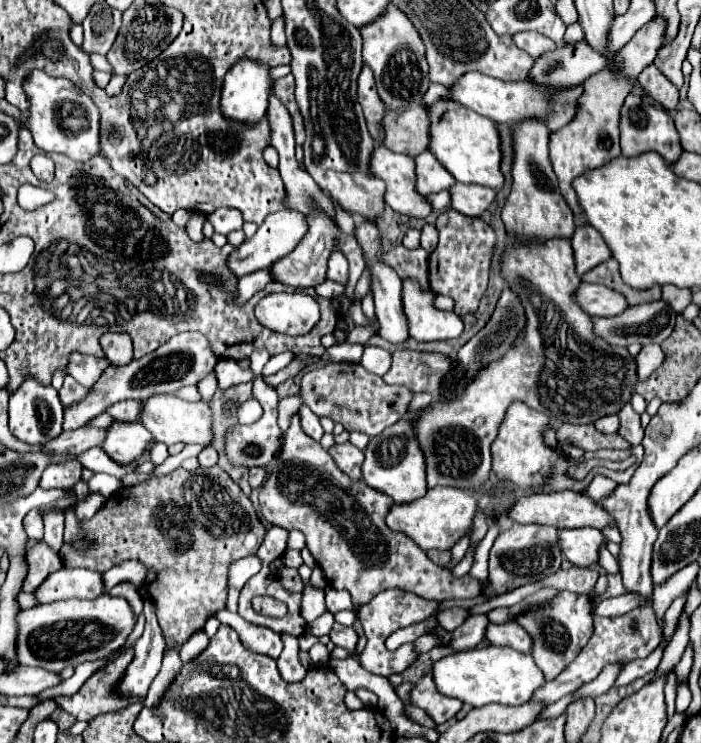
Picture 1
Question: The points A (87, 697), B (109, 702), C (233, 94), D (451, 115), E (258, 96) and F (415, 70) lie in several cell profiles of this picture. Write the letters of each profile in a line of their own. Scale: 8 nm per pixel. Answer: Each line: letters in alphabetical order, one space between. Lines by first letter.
A B
C E
D
F

